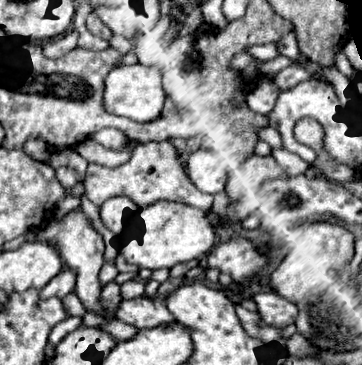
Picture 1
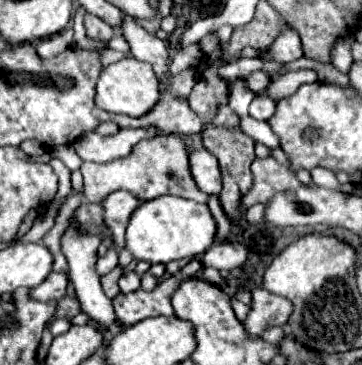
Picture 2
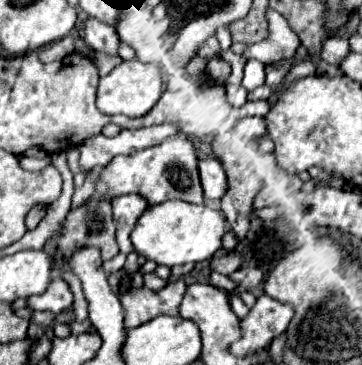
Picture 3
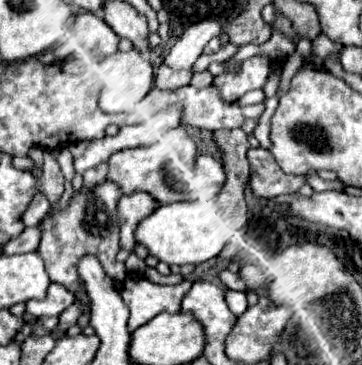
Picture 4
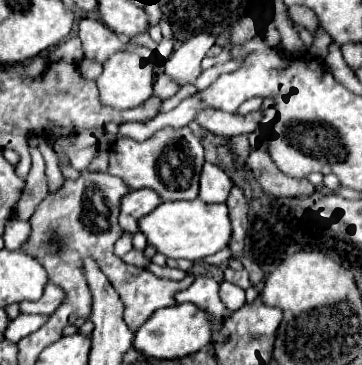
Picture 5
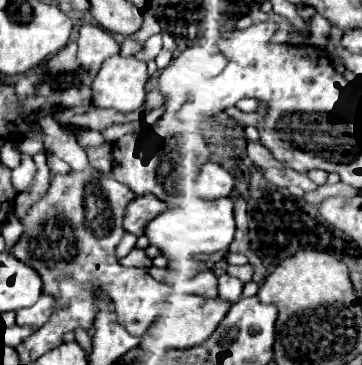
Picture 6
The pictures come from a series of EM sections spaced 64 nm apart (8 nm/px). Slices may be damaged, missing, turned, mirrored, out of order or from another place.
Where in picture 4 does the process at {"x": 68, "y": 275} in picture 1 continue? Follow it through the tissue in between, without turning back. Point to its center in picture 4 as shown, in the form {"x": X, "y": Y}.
{"x": 58, "y": 300}

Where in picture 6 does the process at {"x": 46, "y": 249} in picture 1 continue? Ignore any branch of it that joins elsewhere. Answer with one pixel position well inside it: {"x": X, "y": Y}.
{"x": 0, "y": 284}

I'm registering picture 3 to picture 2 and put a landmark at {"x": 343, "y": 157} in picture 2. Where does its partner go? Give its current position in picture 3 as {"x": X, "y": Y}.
{"x": 340, "y": 153}

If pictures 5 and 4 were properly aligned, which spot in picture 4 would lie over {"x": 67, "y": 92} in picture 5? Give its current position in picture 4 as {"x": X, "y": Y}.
{"x": 70, "y": 96}

